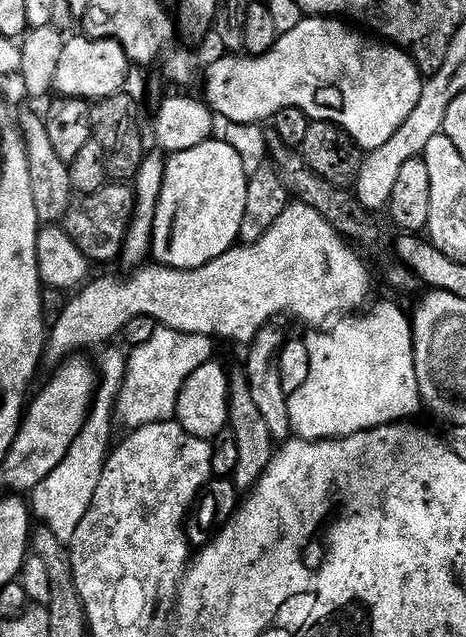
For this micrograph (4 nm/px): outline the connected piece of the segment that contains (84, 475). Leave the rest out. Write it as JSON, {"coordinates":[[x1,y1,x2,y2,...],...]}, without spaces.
{"coordinates":[[123,368,108,369,105,371,104,377,102,373,98,381,98,388,94,394,94,400,88,419,85,421,82,431,74,439,70,451,66,451,66,459,62,459,62,463,58,463,58,467,54,467,54,471,50,471,50,475,46,475,46,479,42,479,42,483,38,483,38,487,33,489,30,494,31,512,35,514,35,516,37,513,37,515,40,516,37,518,39,518,43,524,54,527,54,535,61,543,71,542,74,531,78,531,78,523,82,523,83,516,86,515,86,511,94,499,94,491,98,487,98,479,102,479,104,462,108,460,110,446,113,444,112,417,114,421,114,406,116,404,116,398,120,395,120,384,123,381]]}

